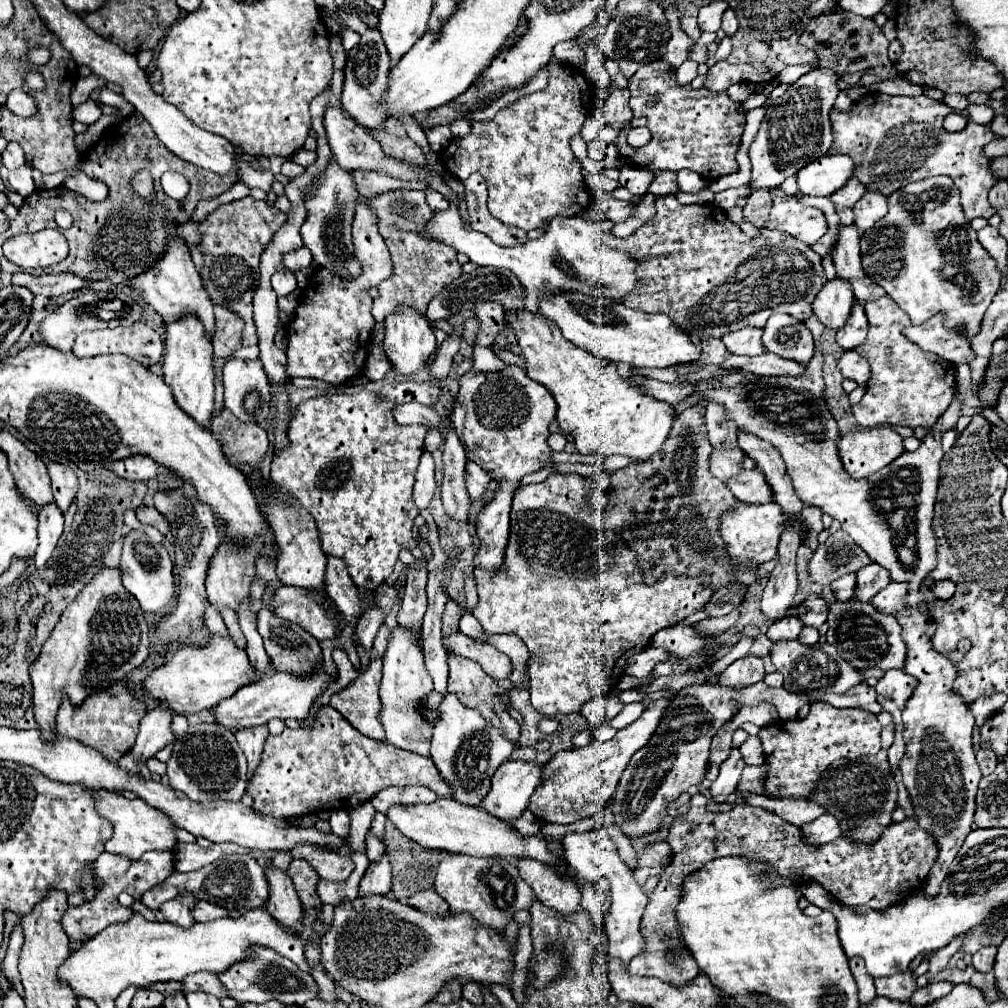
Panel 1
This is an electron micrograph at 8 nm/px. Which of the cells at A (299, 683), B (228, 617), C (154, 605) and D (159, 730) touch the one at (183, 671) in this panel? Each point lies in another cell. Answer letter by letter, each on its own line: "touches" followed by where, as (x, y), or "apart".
A: touches (234, 693)
B: touches (235, 643)
C: apart
D: touches (169, 705)

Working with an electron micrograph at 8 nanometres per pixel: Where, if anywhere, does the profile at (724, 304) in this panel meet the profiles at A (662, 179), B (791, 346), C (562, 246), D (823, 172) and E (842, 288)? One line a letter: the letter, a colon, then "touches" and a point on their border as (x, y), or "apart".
A: touches (665, 194)
B: touches (783, 313)
C: touches (623, 253)
D: apart
E: touches (815, 296)

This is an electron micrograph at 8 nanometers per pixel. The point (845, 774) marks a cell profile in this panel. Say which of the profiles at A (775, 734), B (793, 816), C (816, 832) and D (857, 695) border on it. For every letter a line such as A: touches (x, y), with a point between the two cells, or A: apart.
A: touches (836, 761)
B: touches (815, 802)
C: touches (836, 820)
D: apart

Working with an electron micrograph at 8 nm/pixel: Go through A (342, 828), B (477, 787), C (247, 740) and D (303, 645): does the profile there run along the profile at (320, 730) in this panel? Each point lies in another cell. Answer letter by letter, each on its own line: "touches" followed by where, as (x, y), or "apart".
A: touches (339, 808)
B: touches (441, 776)
C: touches (259, 756)
D: apart

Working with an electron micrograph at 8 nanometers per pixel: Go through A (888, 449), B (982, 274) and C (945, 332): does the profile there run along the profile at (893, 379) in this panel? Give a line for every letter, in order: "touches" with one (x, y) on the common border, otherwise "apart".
A: touches (879, 425)
B: touches (899, 307)
C: touches (925, 350)

